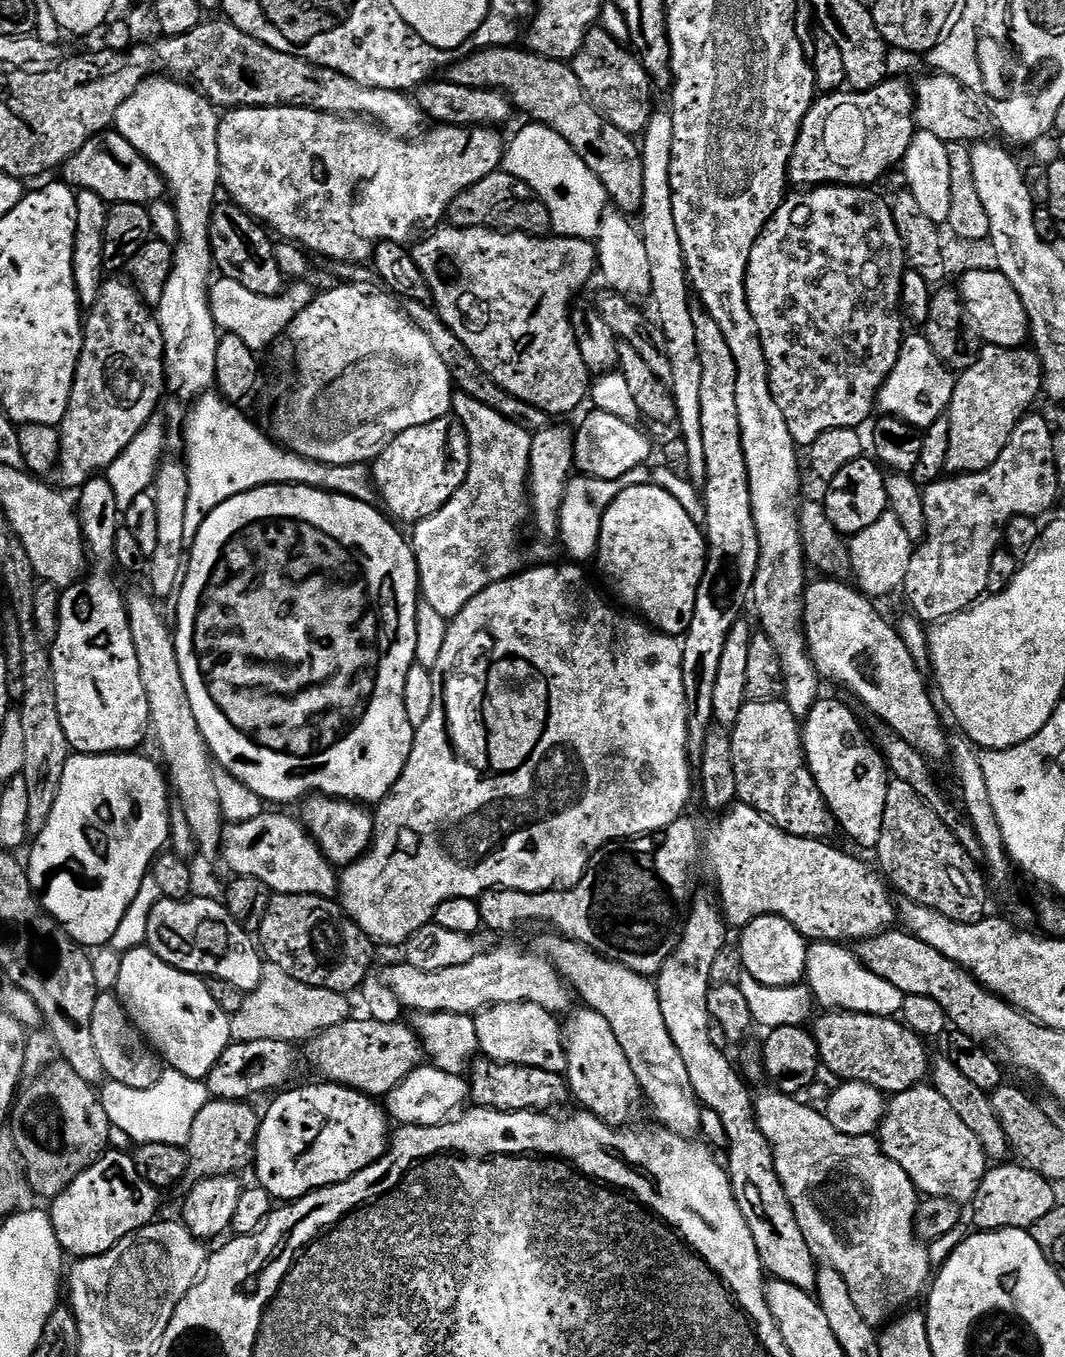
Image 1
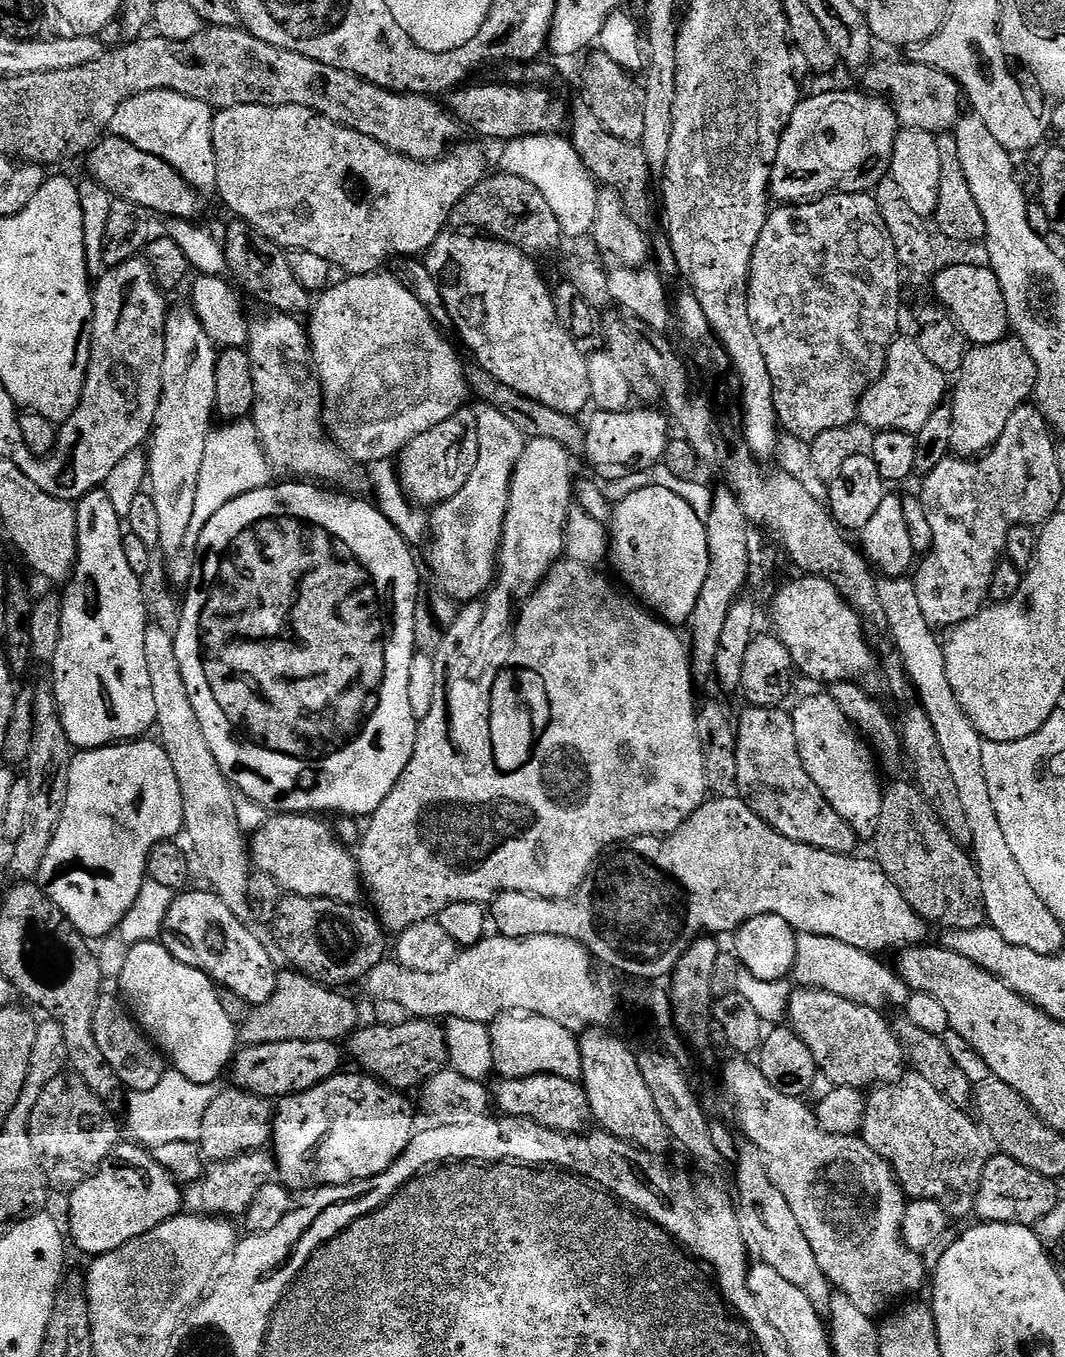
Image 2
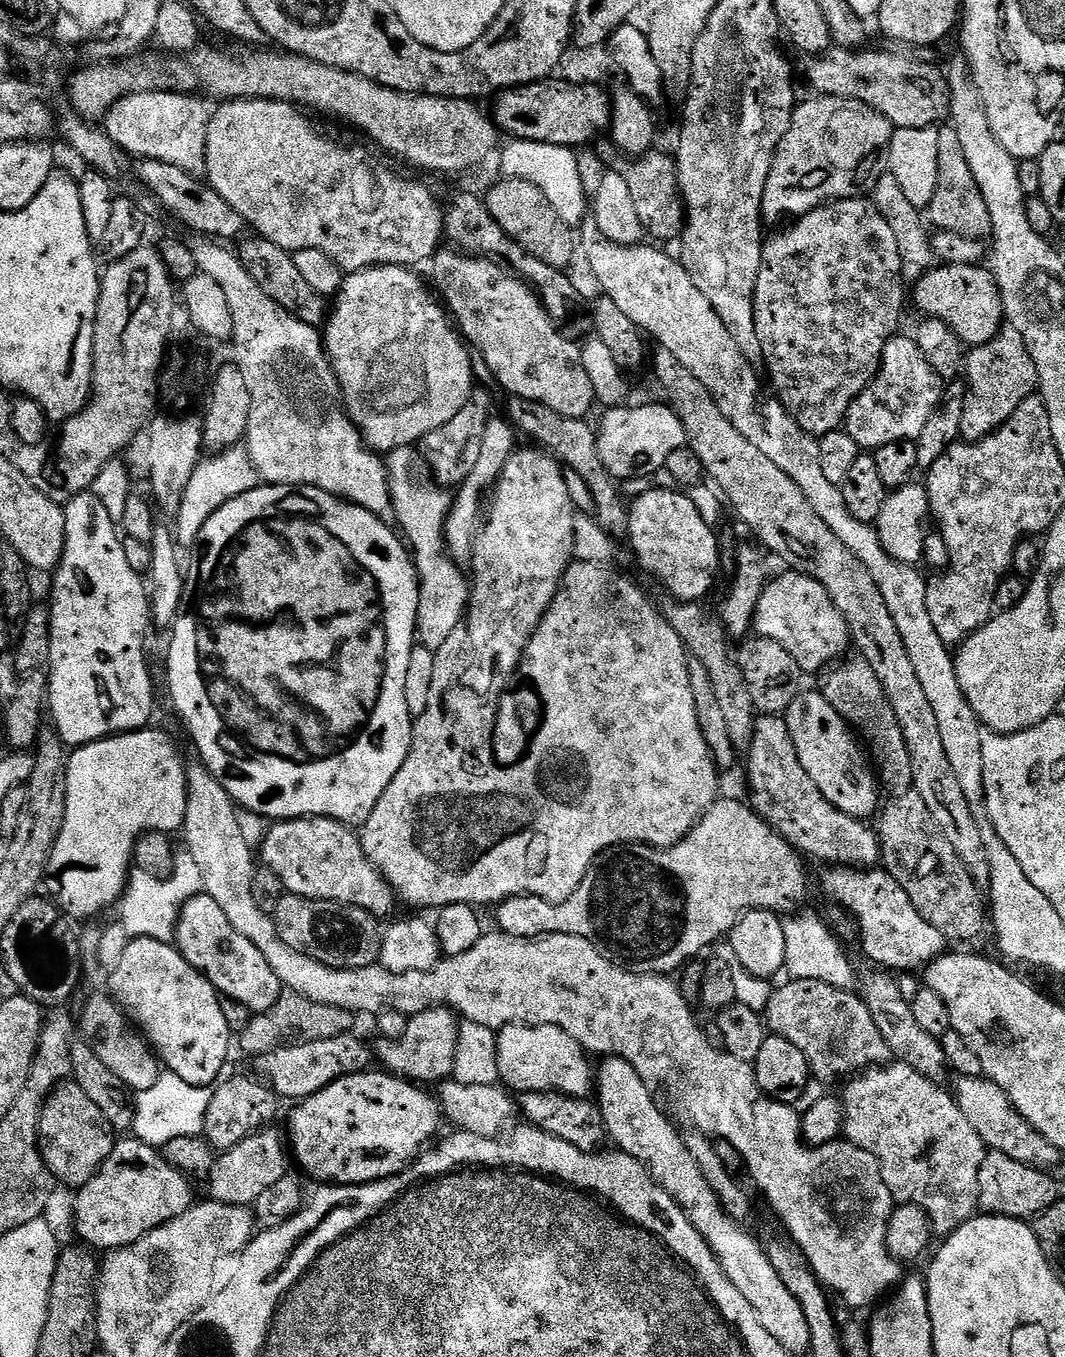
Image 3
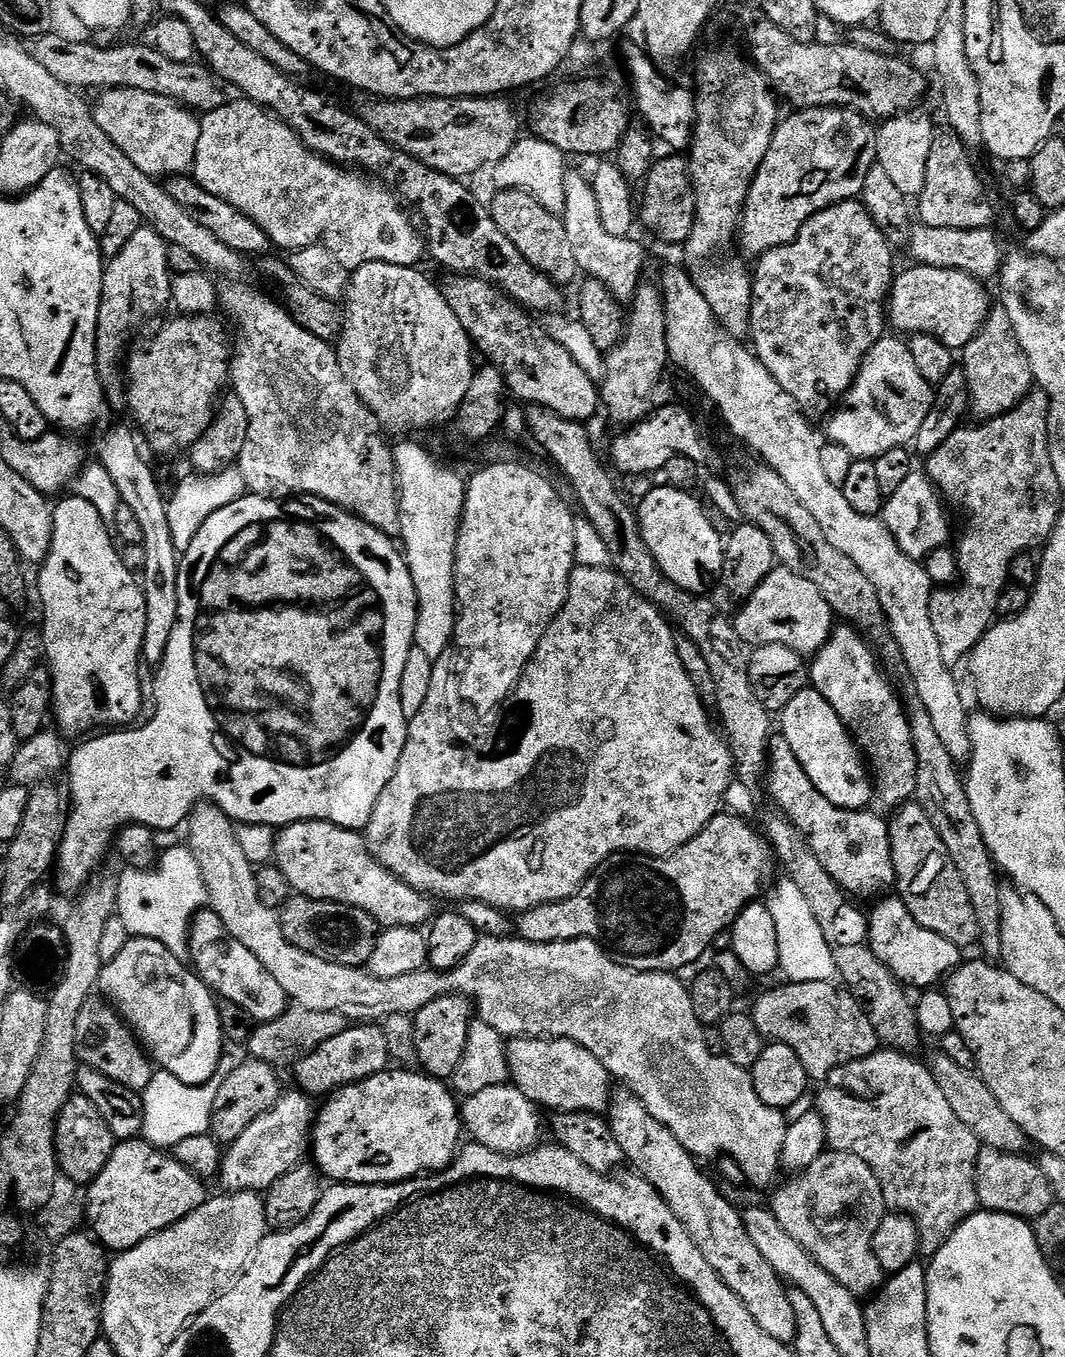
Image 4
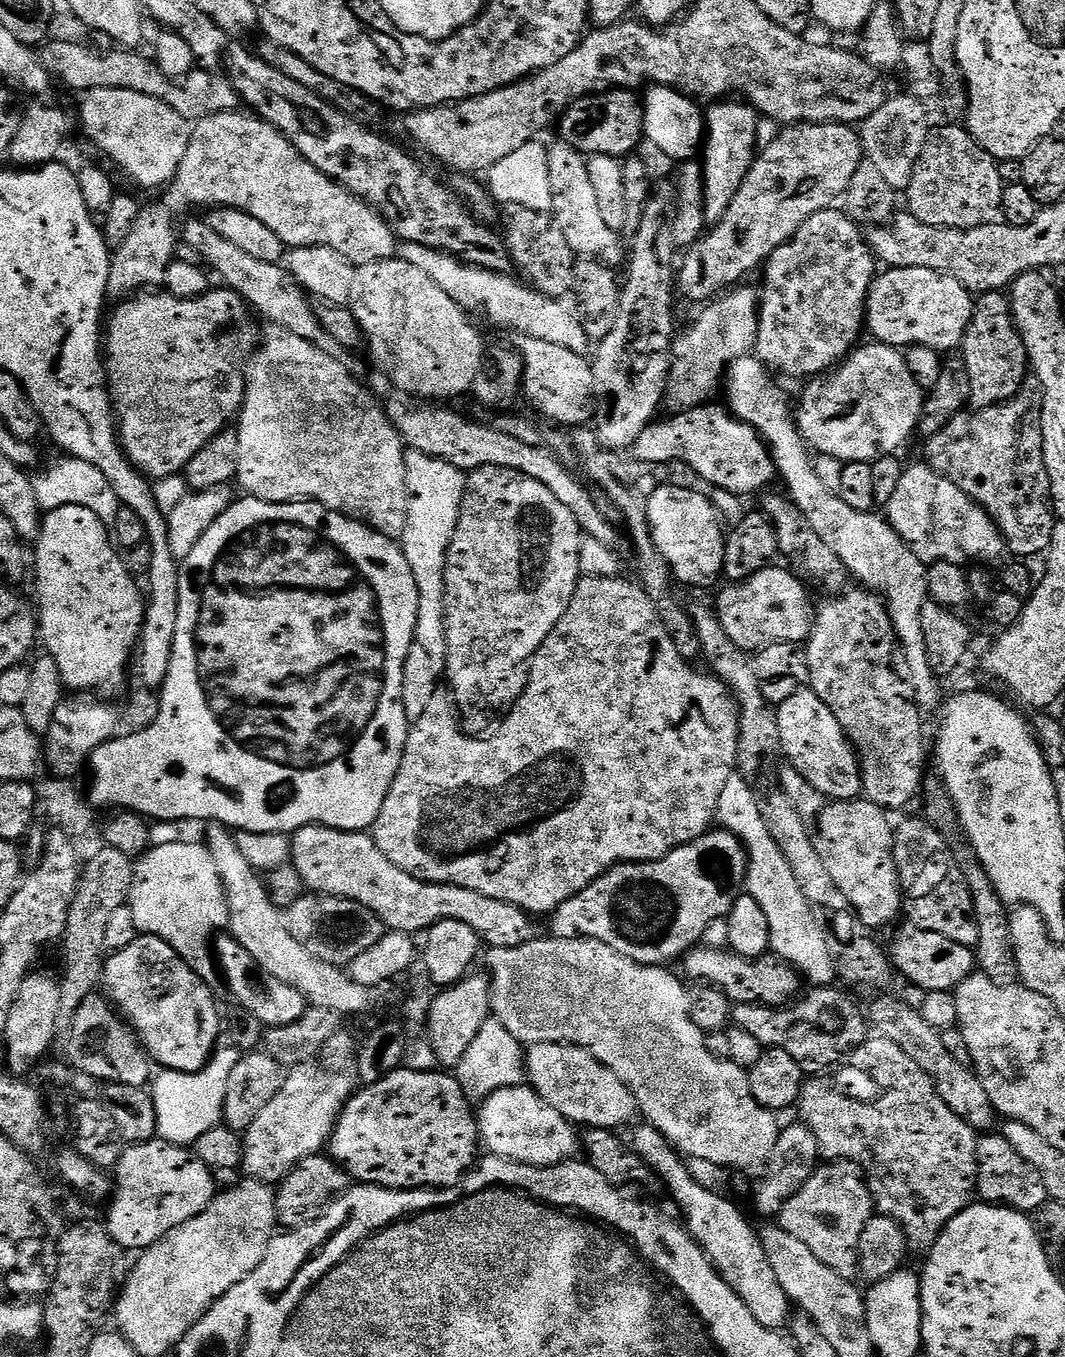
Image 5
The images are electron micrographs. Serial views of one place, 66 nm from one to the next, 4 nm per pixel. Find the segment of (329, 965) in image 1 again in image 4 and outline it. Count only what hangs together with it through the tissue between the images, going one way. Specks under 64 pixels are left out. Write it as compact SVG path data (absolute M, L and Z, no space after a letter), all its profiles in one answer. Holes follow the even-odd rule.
M299 894L293 895L284 905L279 917L286 938L298 946L298 950L306 950L306 954L314 954L314 958L351 968L367 965L370 954L374 954L374 946L378 946L382 931L376 919L366 914L366 910L329 900L311 900Z

